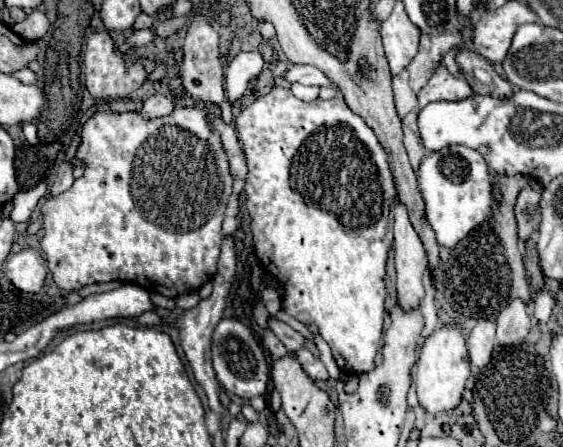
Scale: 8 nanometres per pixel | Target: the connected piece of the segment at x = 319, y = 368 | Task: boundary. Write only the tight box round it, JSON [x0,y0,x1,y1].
[297,348,329,380]

